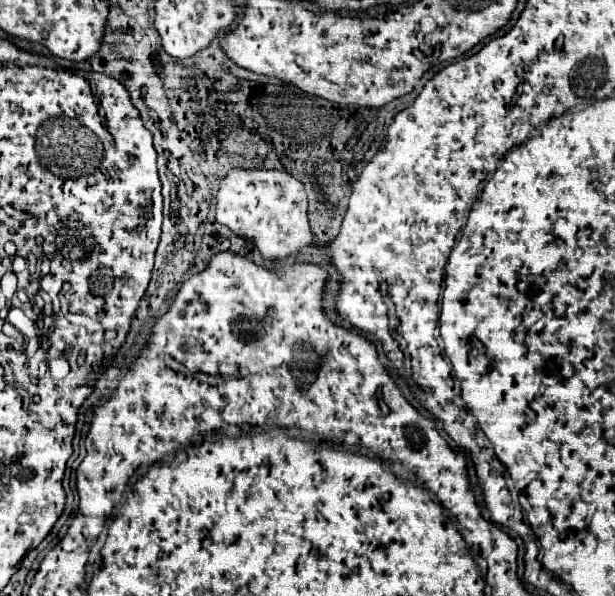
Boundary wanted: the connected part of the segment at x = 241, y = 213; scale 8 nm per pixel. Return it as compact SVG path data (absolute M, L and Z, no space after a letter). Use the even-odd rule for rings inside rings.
M232 169L220 183L216 221L254 243L266 261L282 261L304 247L318 247L308 221L308 200L298 179L282 171Z

